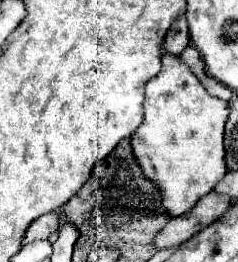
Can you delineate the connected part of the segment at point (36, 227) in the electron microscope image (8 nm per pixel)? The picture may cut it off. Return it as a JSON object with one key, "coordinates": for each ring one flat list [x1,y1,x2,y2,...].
{"coordinates":[[44,214,44,216,36,218,36,220,28,226,22,244,34,242,34,240,46,240,46,238,56,230,56,226,58,226,56,214]]}

